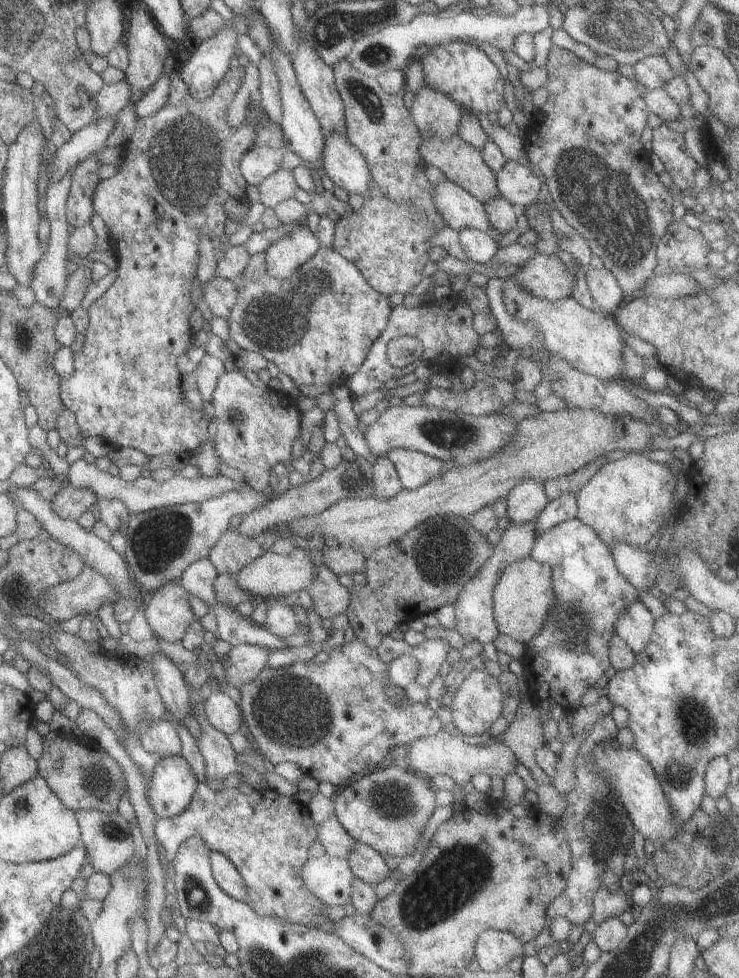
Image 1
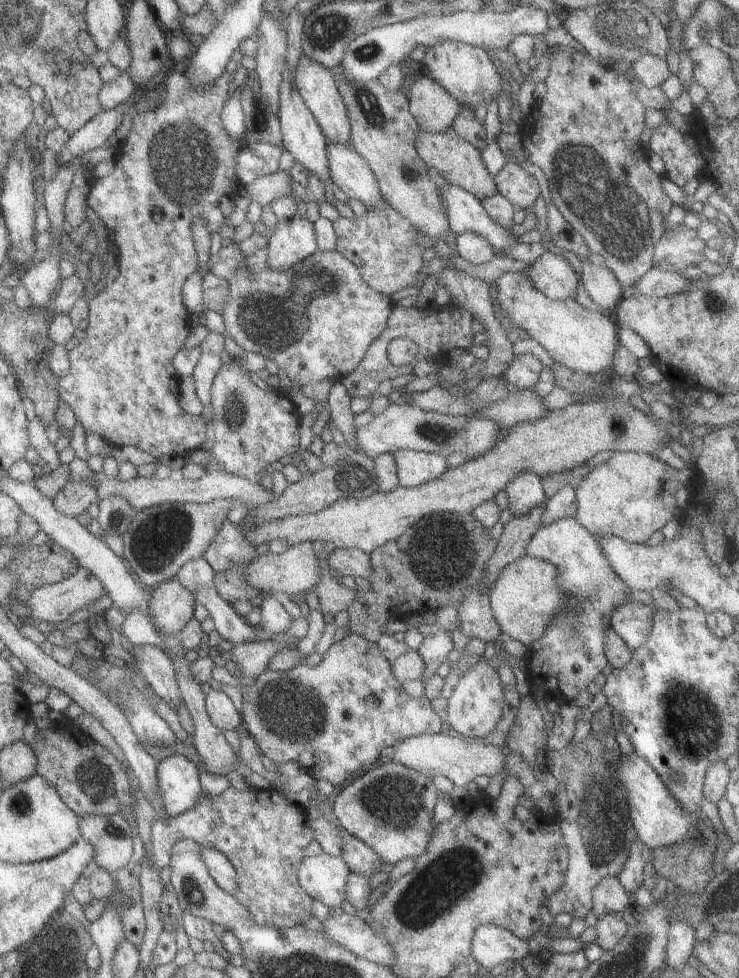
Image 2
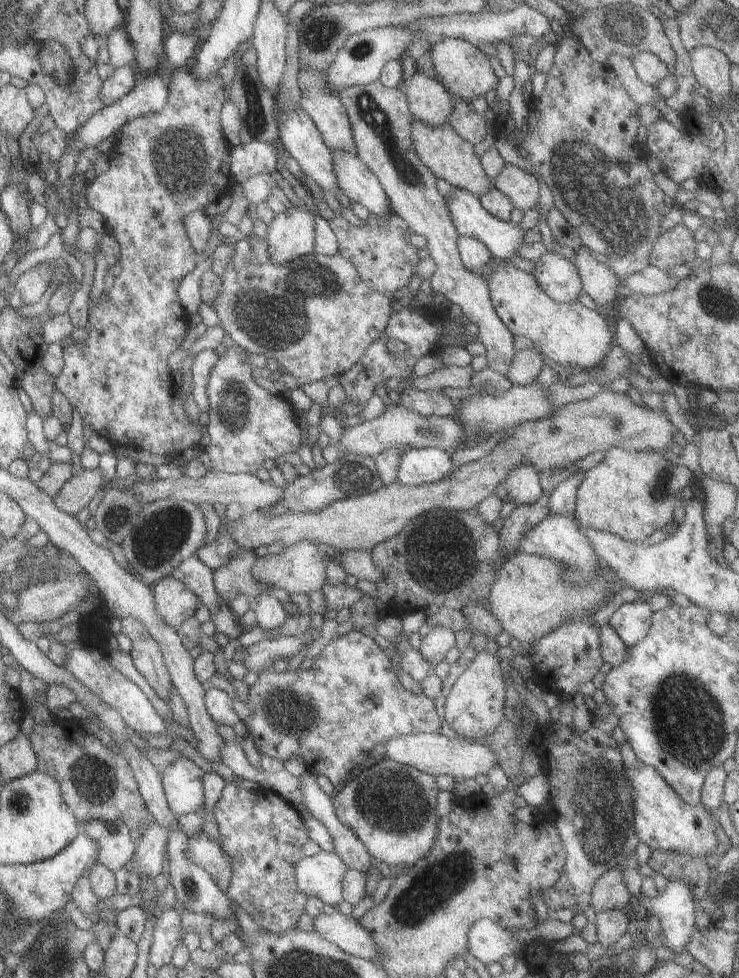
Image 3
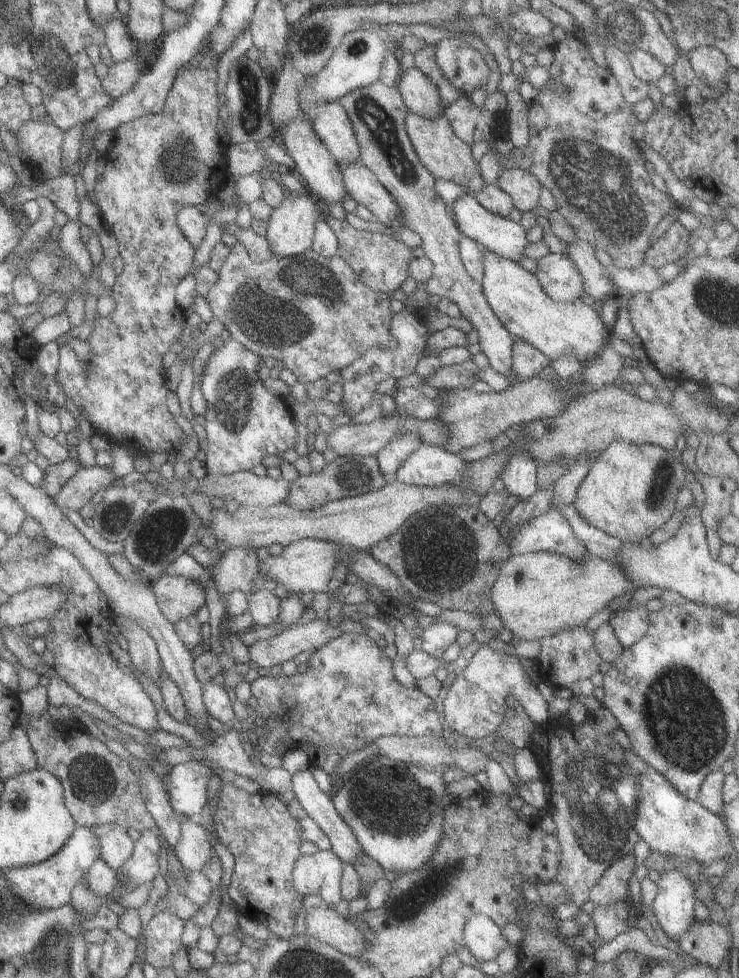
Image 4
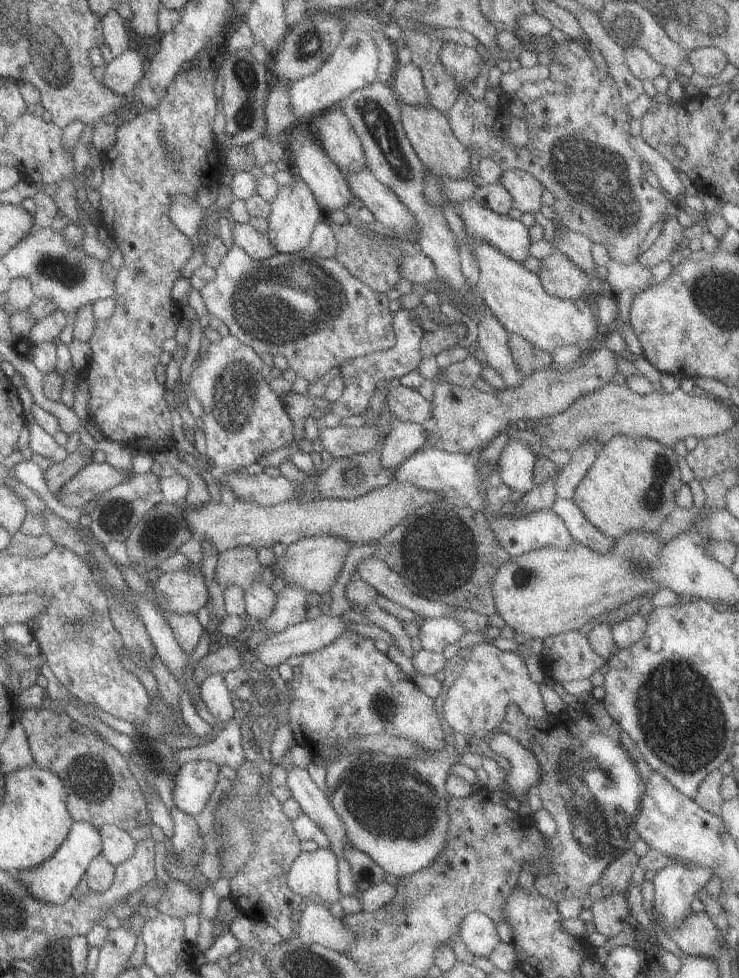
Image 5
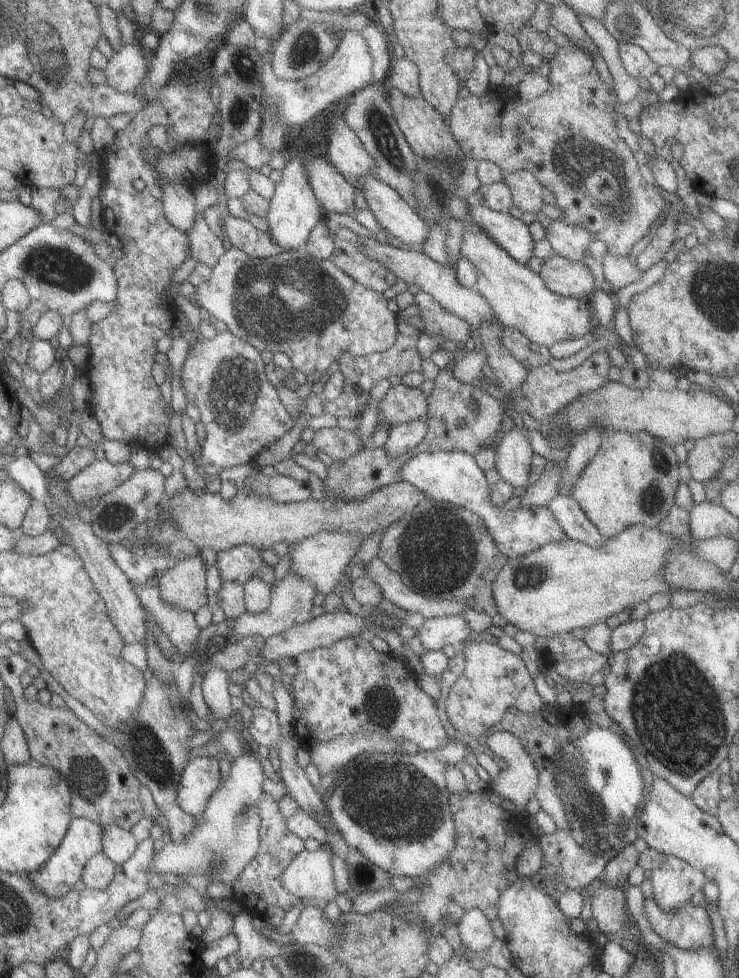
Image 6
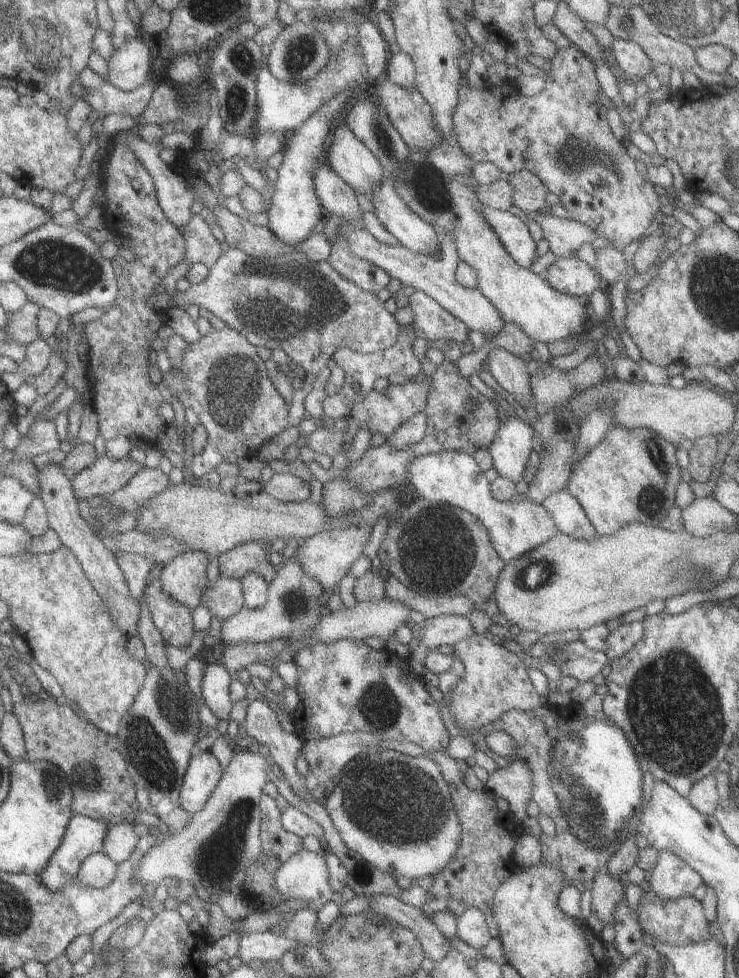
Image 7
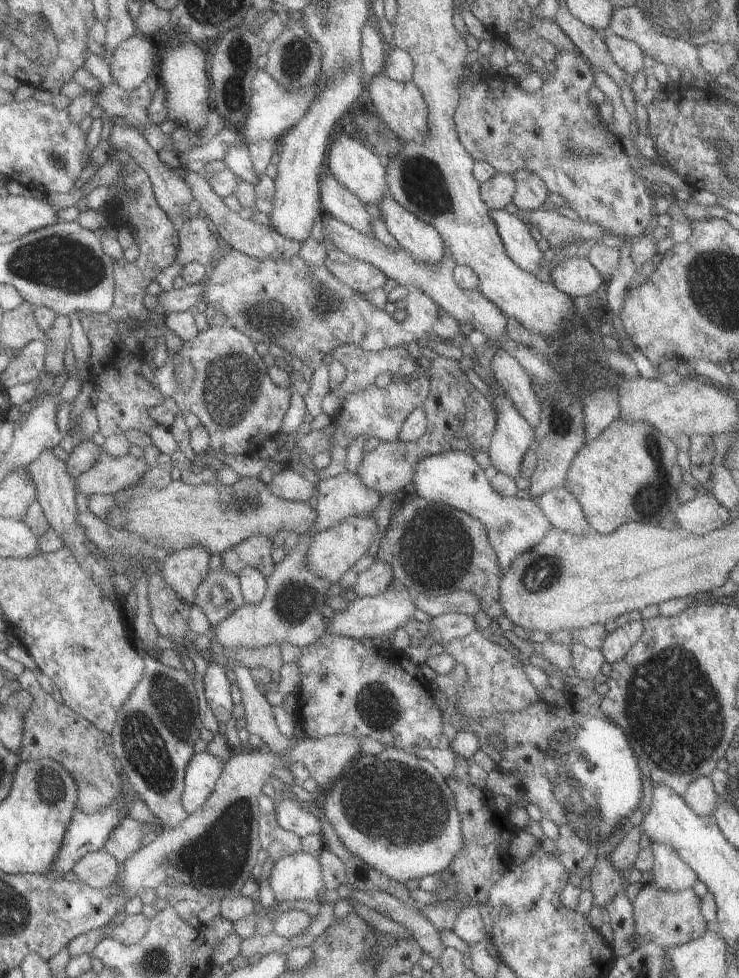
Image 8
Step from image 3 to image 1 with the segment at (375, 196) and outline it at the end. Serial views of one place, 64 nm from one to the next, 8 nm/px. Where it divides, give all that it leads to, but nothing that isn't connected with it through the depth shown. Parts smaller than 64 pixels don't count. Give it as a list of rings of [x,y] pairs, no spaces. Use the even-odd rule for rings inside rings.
[[[325,132],[321,164],[336,187],[348,194],[364,196],[370,188],[372,176],[364,155],[344,133]]]

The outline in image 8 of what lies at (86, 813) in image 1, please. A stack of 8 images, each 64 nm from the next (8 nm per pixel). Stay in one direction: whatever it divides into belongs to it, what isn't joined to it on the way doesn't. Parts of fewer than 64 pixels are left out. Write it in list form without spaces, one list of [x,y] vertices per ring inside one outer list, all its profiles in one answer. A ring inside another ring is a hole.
[[[129,816],[124,817],[120,824],[108,837],[103,849],[122,864],[133,852],[136,852],[143,843],[143,836],[154,827],[140,824]]]

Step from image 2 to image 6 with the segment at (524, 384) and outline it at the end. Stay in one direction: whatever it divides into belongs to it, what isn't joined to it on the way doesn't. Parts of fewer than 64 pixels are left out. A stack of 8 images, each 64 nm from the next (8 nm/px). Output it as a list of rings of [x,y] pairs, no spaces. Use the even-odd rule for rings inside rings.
[[[503,327],[501,343],[519,360],[527,372],[534,367],[542,366],[550,362],[550,351],[548,347],[536,345],[530,342],[519,330]]]

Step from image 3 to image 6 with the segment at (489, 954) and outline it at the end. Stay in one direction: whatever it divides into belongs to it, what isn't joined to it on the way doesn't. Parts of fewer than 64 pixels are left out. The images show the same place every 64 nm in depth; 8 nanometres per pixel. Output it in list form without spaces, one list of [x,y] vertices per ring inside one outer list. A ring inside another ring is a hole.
[[[470,909],[457,922],[459,938],[472,952],[488,950],[497,937],[492,932],[492,922],[480,909]]]

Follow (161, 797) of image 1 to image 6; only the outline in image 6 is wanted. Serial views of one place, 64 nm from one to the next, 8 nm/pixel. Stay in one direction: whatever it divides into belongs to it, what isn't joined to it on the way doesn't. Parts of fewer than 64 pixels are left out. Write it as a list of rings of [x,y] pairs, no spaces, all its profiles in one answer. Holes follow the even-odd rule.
[[[192,757],[184,765],[178,785],[178,806],[198,818],[221,782],[218,759]]]

